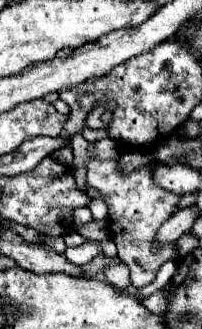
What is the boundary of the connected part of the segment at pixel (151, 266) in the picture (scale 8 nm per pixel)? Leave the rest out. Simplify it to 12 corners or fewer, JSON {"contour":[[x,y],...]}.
{"contour":[[93,159],[87,183],[109,205],[111,239],[149,285],[175,243],[153,239],[181,197],[153,183],[153,165],[129,175]]}

